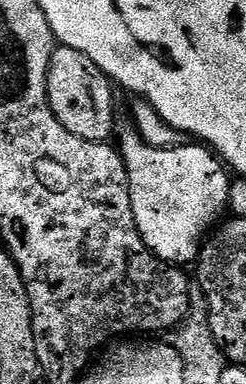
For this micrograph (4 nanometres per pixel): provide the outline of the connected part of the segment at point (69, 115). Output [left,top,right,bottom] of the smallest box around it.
[43,46,115,145]

